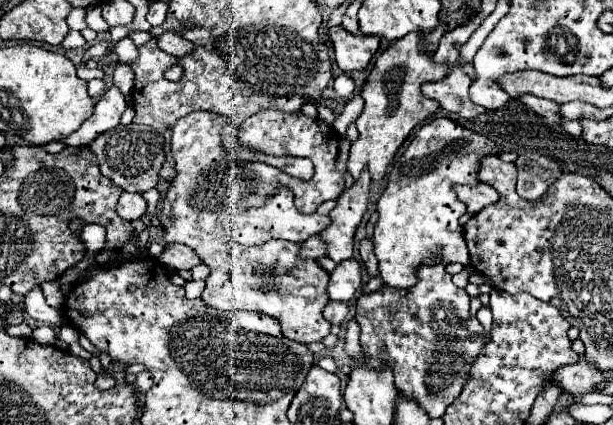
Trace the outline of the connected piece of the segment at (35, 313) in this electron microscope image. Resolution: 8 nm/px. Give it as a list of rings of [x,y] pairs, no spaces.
[[[39,289],[31,291],[29,295],[25,295],[25,313],[33,319],[51,323],[53,327],[61,327],[63,325],[63,317],[59,313],[59,309],[53,309],[45,303],[45,297]]]

